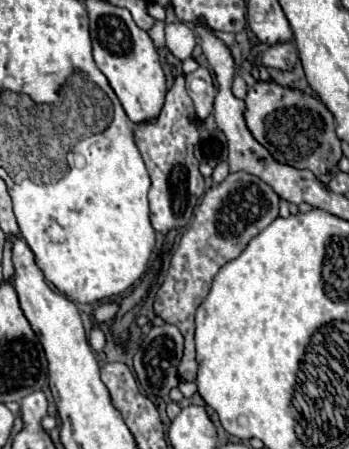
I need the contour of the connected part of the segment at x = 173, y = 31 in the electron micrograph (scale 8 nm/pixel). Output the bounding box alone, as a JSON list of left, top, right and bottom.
[165,21,195,59]

